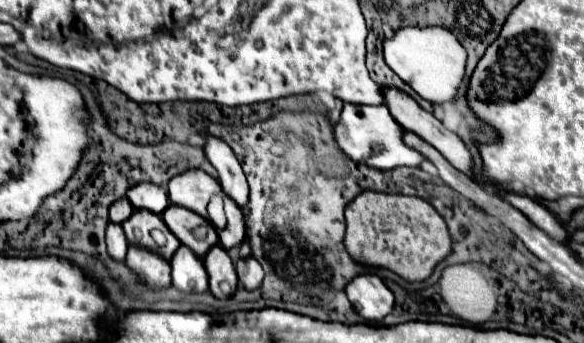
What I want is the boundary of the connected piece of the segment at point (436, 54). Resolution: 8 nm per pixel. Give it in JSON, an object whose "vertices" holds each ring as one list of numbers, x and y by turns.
{"vertices":[[440,26,432,28,400,28,392,38,384,40,384,60,386,64,406,82,414,92,418,92,424,100,442,104,450,102,456,96,456,90,464,76,466,66,466,50,458,42,458,38]]}

